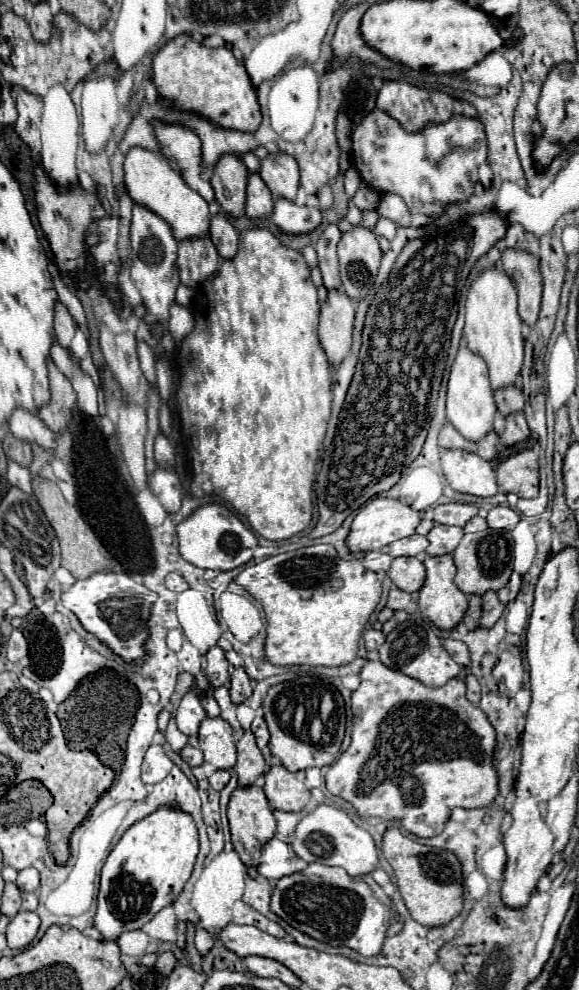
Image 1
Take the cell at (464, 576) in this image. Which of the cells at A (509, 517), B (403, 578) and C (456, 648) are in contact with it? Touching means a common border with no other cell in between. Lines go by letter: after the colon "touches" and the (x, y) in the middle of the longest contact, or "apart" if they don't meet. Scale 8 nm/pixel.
A: touches (499, 529)
B: apart
C: apart

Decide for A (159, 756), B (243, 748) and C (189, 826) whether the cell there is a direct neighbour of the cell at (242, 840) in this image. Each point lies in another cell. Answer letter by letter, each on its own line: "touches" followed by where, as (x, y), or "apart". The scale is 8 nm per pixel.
A: apart
B: touches (245, 786)
C: apart

